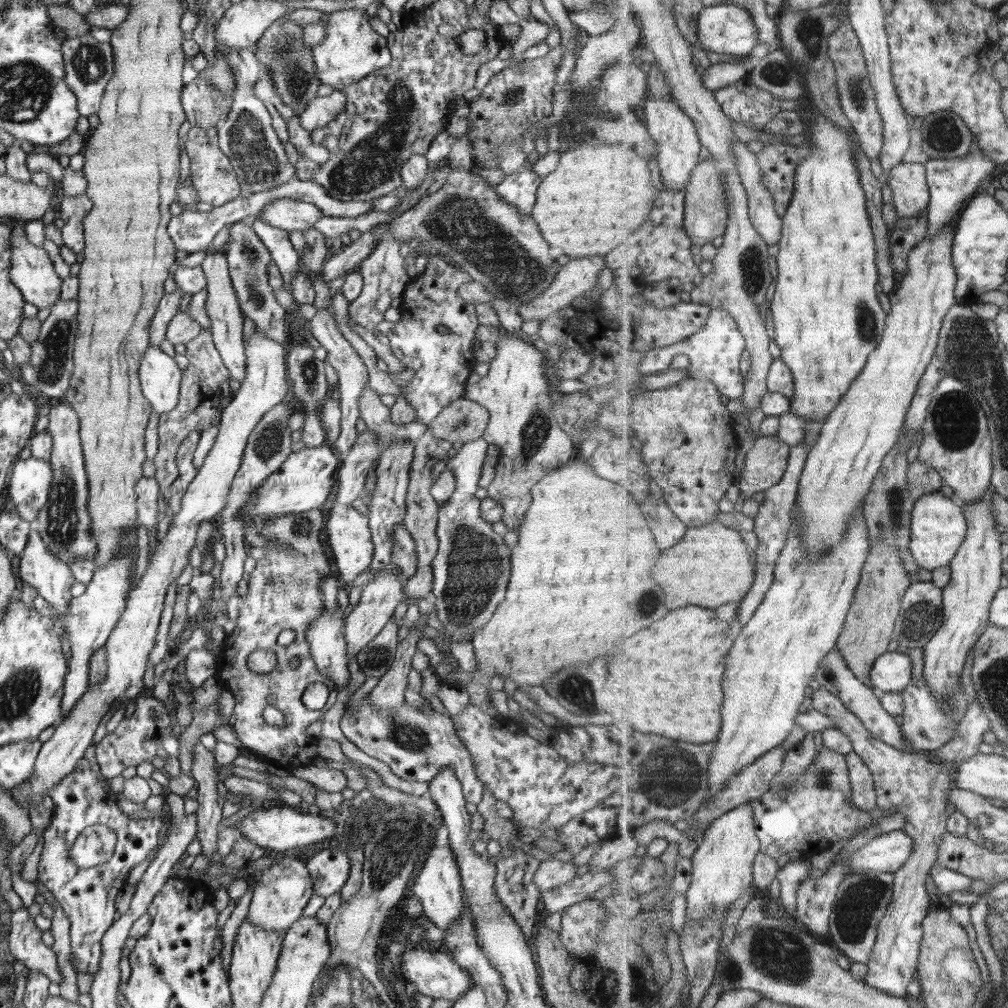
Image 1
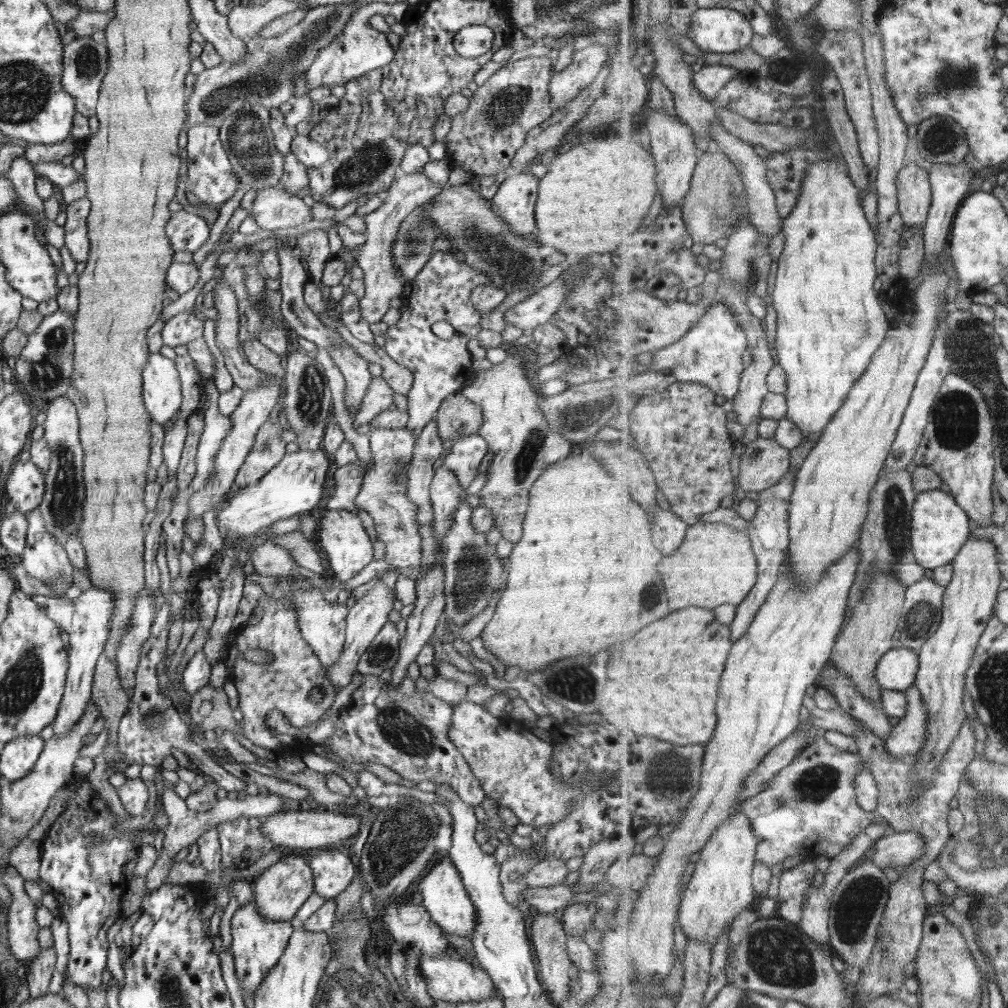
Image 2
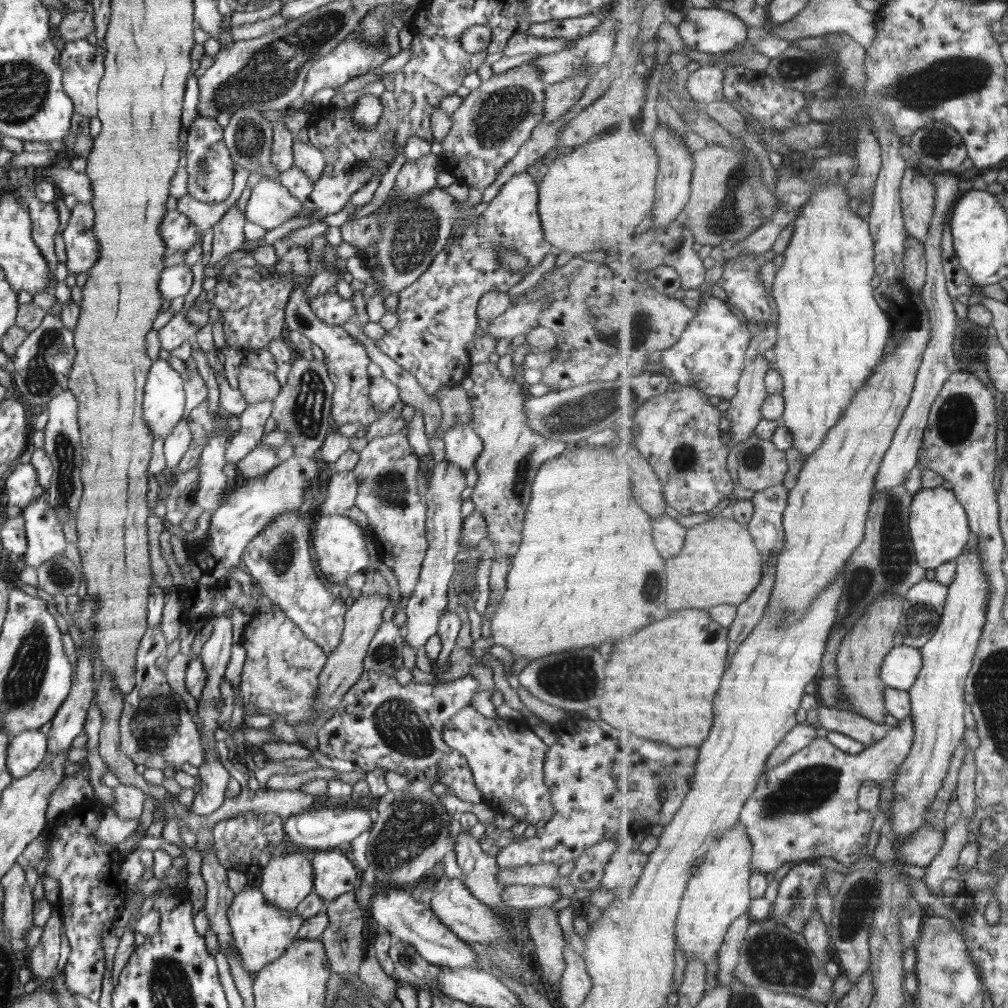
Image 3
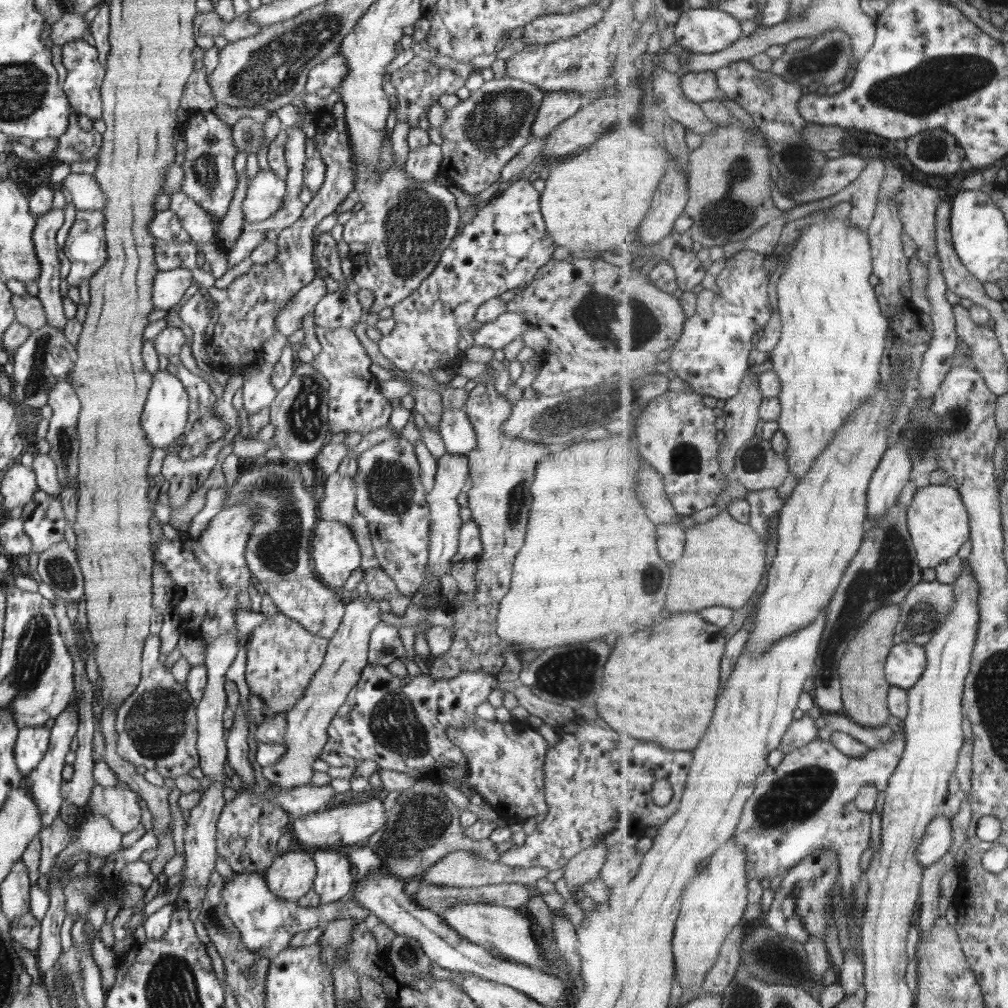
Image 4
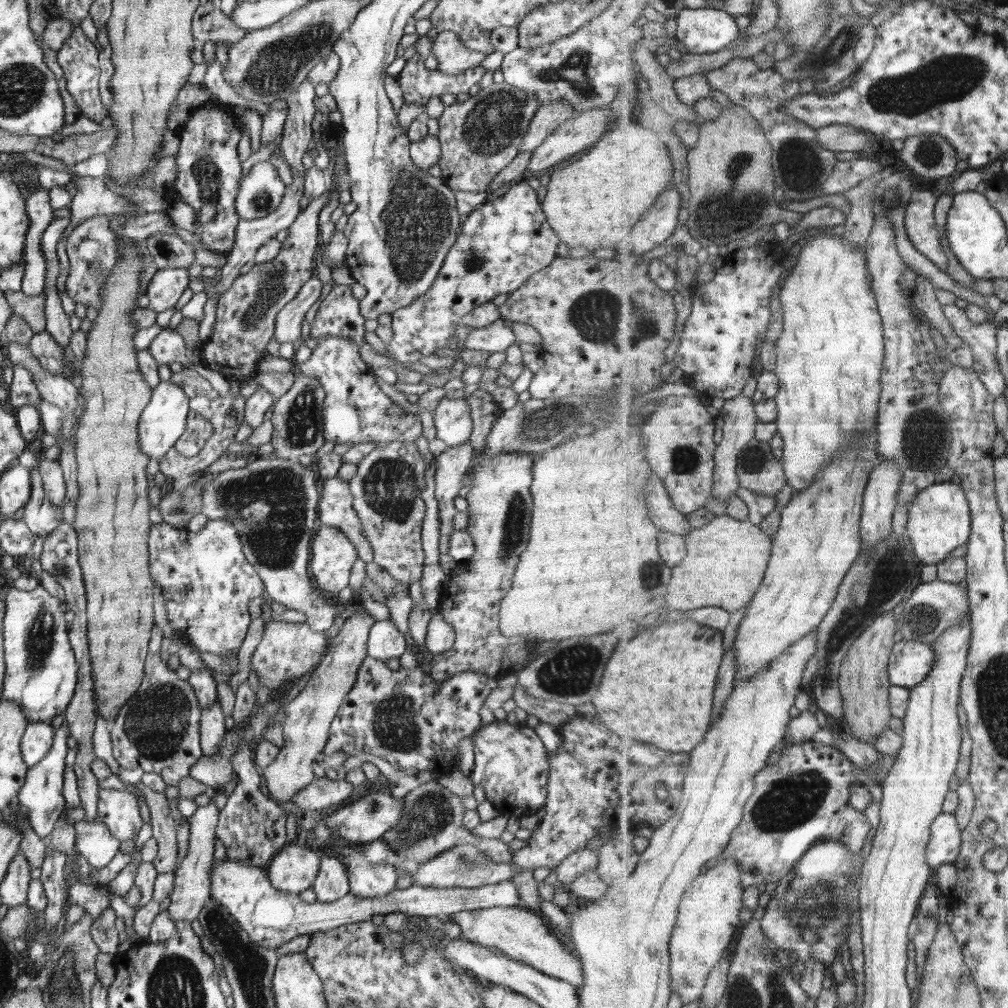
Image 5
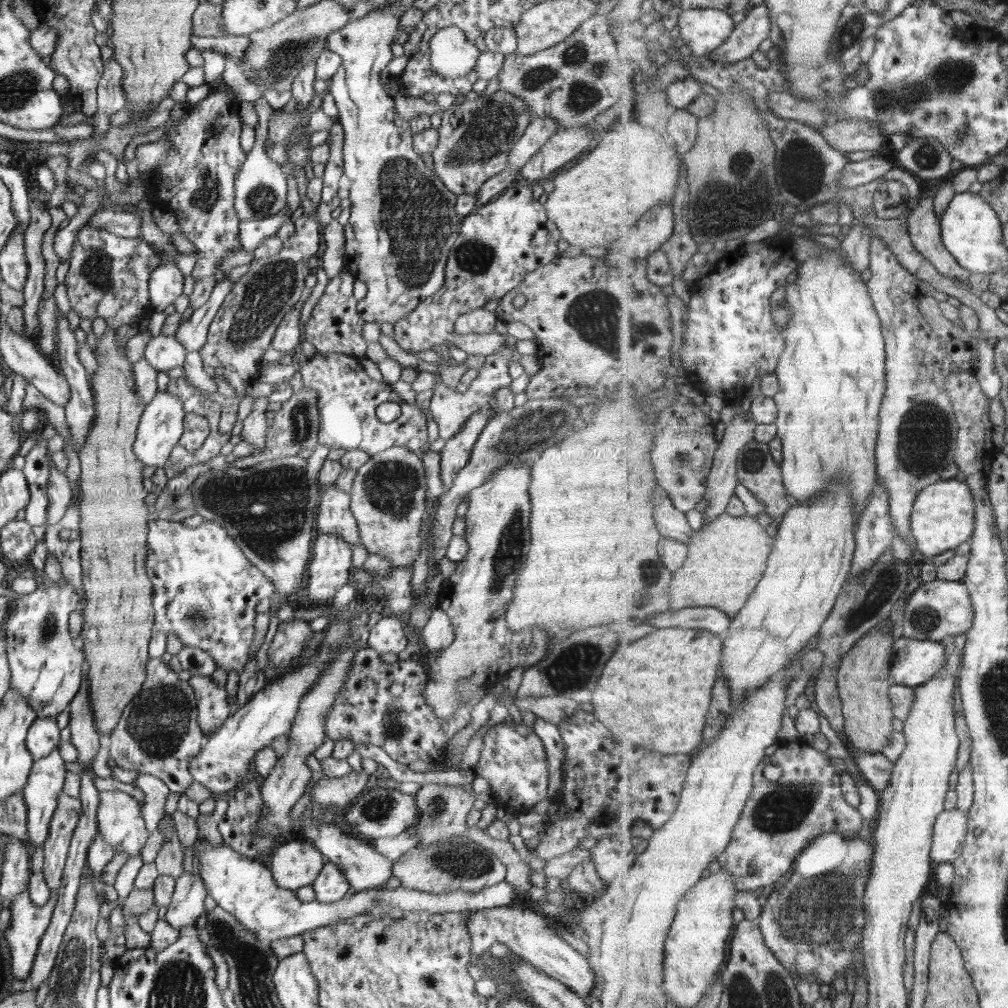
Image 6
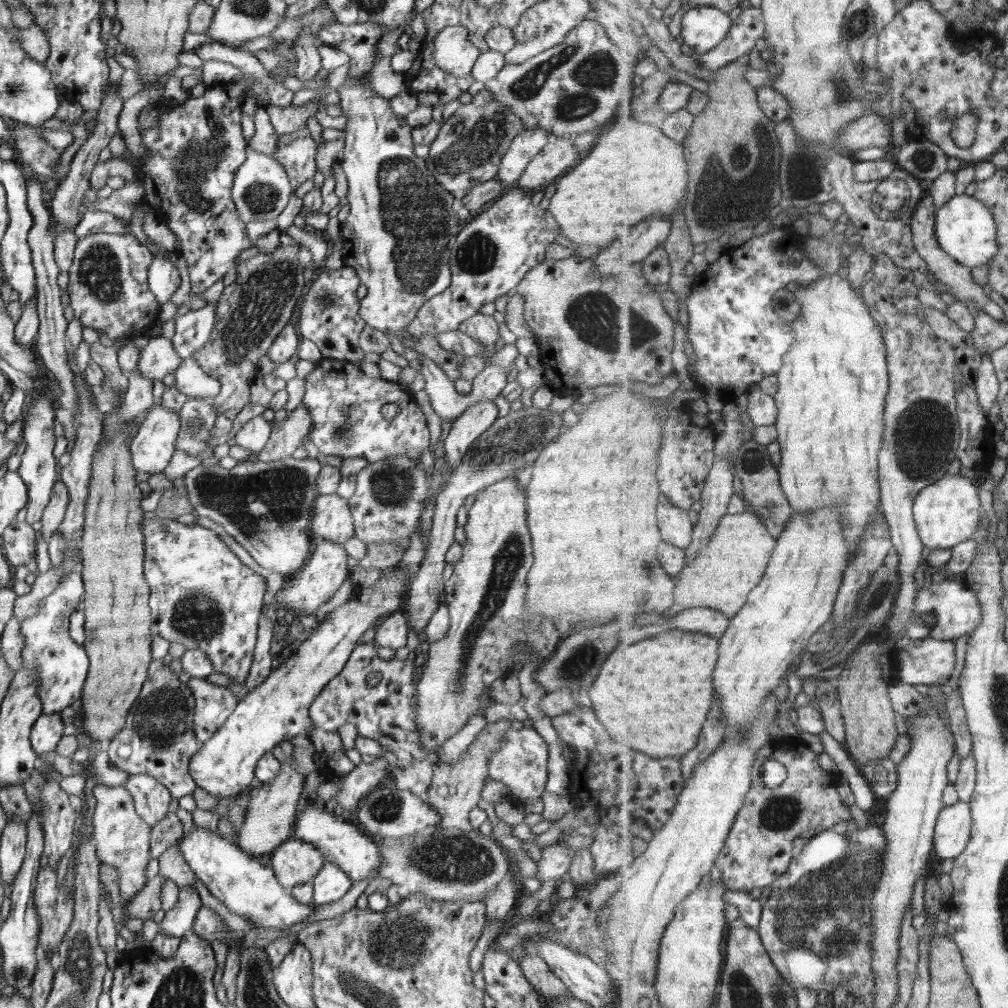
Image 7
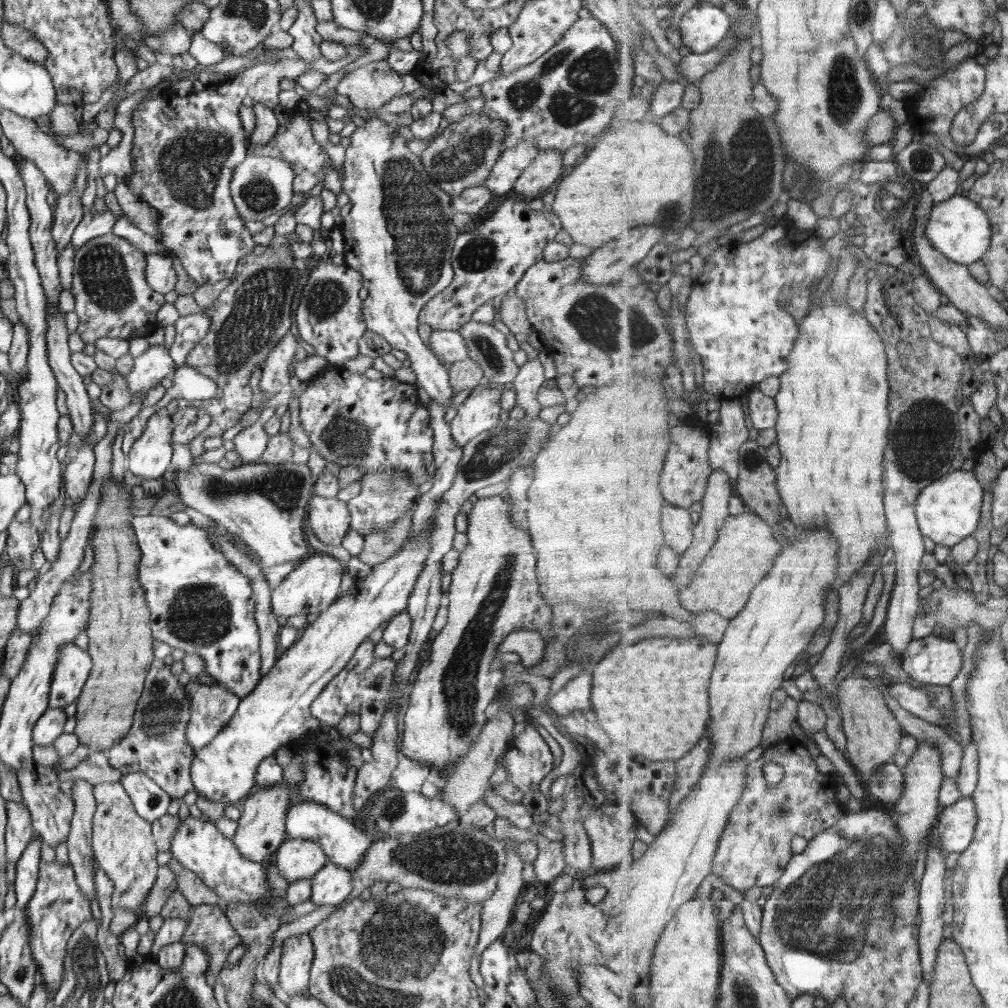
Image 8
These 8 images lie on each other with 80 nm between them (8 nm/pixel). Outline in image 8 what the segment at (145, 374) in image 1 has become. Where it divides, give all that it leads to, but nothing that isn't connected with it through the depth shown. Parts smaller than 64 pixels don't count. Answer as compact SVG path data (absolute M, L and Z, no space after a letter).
M164 411L152 414L147 421L142 436L126 456L126 465L132 474L152 480L170 471L174 426L171 416Z

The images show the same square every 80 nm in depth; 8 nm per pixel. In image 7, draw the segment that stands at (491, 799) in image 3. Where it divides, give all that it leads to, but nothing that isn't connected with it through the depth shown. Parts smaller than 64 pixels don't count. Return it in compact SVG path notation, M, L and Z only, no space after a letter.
M523 727L520 730L508 729L503 735L500 746L490 753L488 776L490 780L502 782L510 789L514 804L524 804L542 796L548 778L549 748L547 742L534 728Z

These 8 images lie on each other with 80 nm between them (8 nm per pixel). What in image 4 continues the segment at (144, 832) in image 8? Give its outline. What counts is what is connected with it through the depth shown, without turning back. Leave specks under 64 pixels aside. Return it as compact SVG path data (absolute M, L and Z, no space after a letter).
M97 783L92 787L92 795L87 805L93 815L102 815L110 824L122 832L122 836L136 830L141 822L142 808L140 796L132 790L119 786L102 788Z

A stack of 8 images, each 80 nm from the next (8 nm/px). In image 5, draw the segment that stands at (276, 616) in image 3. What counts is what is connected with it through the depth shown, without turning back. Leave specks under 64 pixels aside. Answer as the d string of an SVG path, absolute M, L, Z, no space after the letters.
M268 621L264 625L262 639L251 657L251 670L256 672L258 682L270 692L292 688L299 678L308 674L321 663L329 641L324 633L313 631L306 623Z

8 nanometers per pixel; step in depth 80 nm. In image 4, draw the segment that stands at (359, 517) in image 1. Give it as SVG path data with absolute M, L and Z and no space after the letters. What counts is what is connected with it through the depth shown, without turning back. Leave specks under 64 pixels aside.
M320 520L313 530L312 544L312 562L314 562L314 571L316 576L324 585L331 589L341 592L342 586L354 570L362 566L363 554L360 550L358 541L354 538L354 533L349 526L338 521Z

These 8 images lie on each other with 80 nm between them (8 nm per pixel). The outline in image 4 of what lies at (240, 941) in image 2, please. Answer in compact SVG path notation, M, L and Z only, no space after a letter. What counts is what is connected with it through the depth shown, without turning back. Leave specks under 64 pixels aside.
M235 872L233 876L224 876L225 885L220 892L222 902L226 904L226 913L237 926L241 941L246 948L262 957L272 959L281 950L289 946L295 934L325 926L332 921L350 920L356 922L372 922L372 911L368 911L353 896L342 898L341 902L322 903L316 907L301 908L297 902L284 901L274 895L266 884L263 873Z

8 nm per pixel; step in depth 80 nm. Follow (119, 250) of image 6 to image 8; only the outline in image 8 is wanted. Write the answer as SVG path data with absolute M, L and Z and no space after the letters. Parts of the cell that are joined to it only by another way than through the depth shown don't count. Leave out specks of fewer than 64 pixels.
M112 232L75 250L71 292L80 319L77 332L85 345L96 344L98 338L146 338L158 328L157 313L165 299L150 289L145 280L146 267L145 253Z

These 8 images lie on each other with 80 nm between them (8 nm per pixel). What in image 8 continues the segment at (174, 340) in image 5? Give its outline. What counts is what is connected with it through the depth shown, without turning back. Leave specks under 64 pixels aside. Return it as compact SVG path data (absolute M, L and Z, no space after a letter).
M150 345L146 352L135 358L134 367L126 376L130 393L146 396L148 390L160 384L162 378L173 376L174 364L165 345Z

